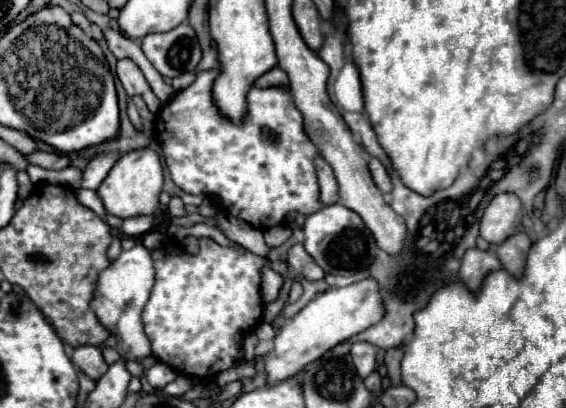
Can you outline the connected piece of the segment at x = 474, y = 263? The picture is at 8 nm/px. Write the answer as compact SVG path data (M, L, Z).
M490 246L490 250L482 252L478 248L468 250L462 258L462 266L460 266L460 282L470 290L470 292L478 292L484 278L494 272L500 270L502 264L496 256L496 248Z

